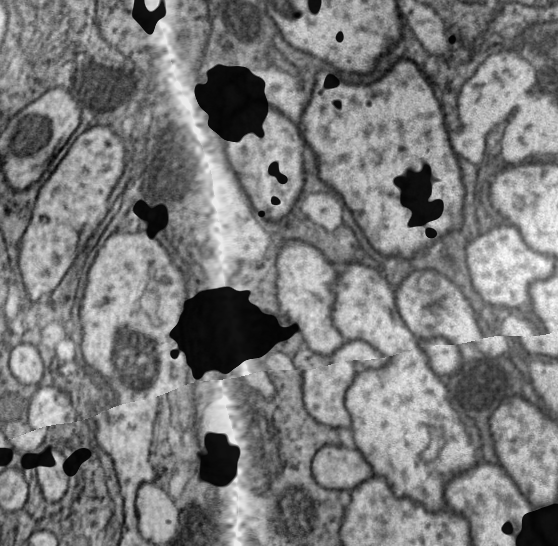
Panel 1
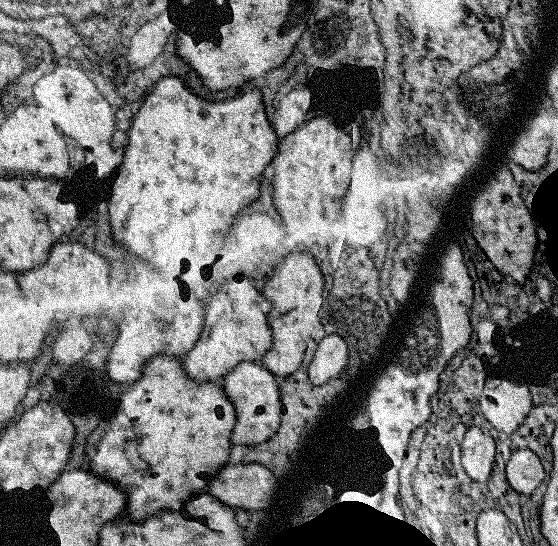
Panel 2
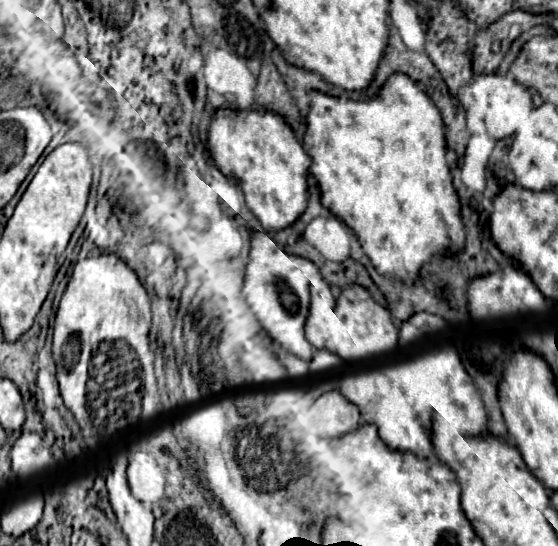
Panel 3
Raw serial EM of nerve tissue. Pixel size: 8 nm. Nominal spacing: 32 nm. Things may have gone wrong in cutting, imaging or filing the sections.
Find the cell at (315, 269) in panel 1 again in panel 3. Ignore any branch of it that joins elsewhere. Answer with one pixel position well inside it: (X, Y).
(276, 281)

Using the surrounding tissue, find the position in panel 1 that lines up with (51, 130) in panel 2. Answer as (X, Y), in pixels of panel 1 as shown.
(518, 115)

